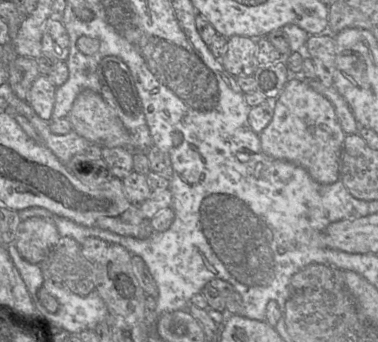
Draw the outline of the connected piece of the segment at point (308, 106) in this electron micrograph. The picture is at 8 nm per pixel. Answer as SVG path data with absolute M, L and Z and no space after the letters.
M293 75L272 103L272 119L258 135L262 150L273 158L301 166L318 183L337 182L340 178L340 155L346 134L333 104L298 76Z

